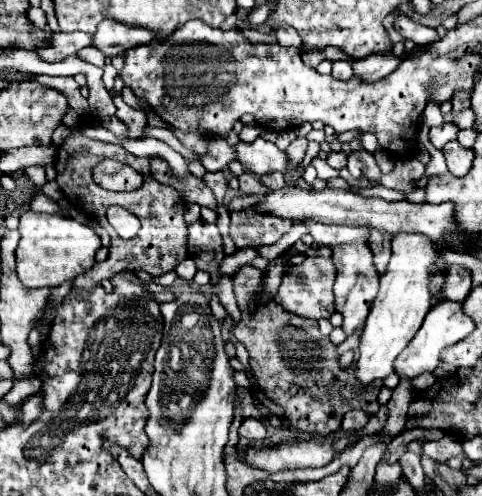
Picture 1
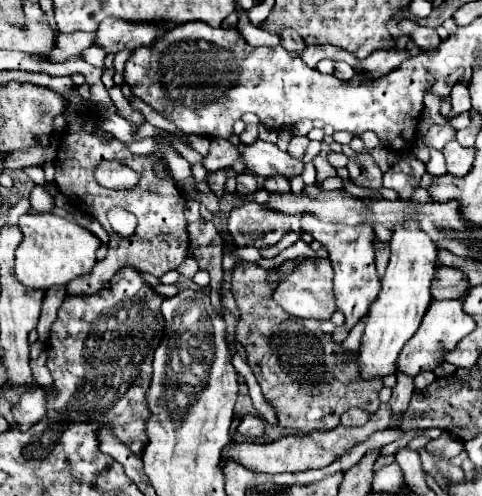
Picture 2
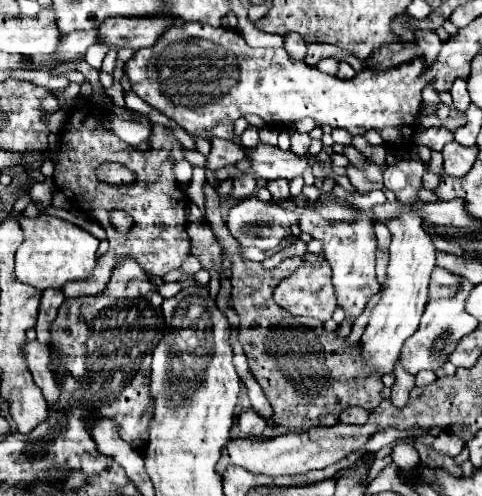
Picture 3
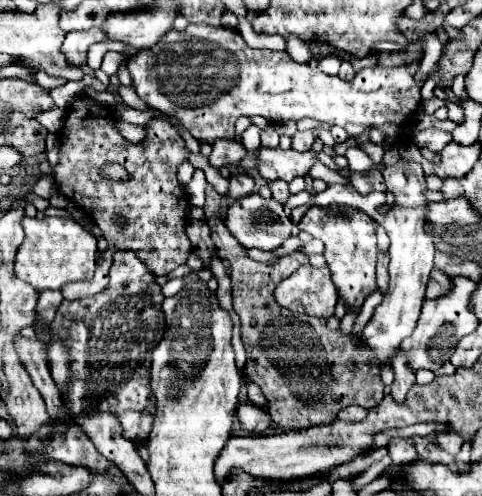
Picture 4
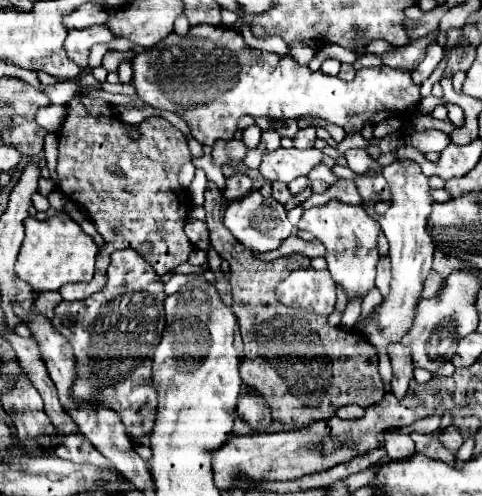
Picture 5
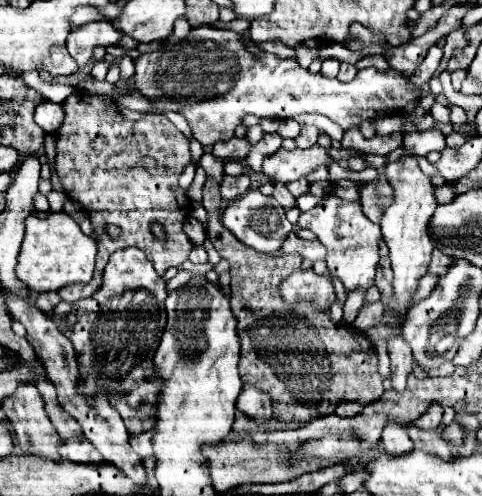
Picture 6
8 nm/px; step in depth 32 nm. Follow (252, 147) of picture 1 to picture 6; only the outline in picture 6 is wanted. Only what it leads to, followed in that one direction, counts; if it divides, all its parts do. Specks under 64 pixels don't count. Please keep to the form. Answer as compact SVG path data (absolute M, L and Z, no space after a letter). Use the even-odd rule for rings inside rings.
M316 144L306 150L280 148L272 156L264 158L262 174L270 180L278 180L286 184L302 176L308 176L312 170L316 170L322 164L328 164L328 158L330 156L326 154L326 148L320 148Z

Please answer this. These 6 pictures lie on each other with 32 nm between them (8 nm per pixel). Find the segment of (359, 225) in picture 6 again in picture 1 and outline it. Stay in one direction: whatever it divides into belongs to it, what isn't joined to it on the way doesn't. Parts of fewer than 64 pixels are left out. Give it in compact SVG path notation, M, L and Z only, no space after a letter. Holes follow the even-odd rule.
M304 222L314 240L320 246L332 248L334 266L338 270L336 284L334 284L334 296L336 296L336 312L342 314L342 330L346 336L352 336L354 332L362 332L366 324L366 316L370 312L370 304L378 294L378 272L372 262L372 252L366 244L370 228L348 228L348 226L336 226L336 224L318 224L318 222Z

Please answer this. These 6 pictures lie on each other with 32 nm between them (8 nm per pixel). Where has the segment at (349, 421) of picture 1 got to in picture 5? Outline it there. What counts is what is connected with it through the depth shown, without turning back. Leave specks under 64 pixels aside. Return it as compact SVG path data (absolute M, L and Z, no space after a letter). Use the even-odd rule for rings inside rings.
M342 406L340 410L338 410L338 416L340 418L346 418L346 420L358 420L360 416L364 416L364 408L360 408L360 406Z

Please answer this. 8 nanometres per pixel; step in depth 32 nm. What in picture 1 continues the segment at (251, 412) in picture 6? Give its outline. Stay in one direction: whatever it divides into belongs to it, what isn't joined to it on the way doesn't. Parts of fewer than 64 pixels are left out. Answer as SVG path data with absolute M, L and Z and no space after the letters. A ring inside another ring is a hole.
M246 418L240 426L240 436L248 438L248 440L264 440L266 438L266 426L262 420Z

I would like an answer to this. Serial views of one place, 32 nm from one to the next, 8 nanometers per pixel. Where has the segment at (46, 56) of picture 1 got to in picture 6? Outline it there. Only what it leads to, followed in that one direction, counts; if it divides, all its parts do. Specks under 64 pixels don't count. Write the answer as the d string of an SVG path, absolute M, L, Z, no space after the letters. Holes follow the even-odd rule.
M92 22L82 28L74 28L66 40L68 54L82 68L90 62L94 46L112 46L120 40L120 32L110 22Z

